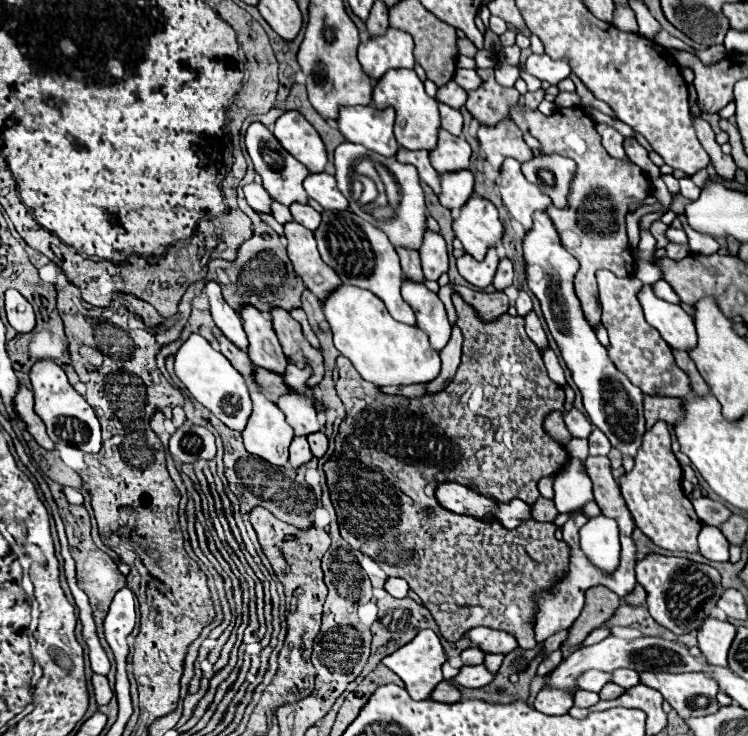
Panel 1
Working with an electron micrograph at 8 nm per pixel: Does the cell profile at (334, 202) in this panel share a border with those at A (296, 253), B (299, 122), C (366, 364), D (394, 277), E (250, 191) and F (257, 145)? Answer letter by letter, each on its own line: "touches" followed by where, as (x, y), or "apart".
A: apart
B: touches (316, 173)
C: apart
D: touches (336, 210)
E: apart
F: touches (303, 186)

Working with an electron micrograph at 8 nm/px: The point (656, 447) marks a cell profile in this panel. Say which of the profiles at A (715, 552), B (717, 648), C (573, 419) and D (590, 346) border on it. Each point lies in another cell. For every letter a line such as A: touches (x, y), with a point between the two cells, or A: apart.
A: touches (697, 538)
B: apart
C: apart
D: touches (640, 445)

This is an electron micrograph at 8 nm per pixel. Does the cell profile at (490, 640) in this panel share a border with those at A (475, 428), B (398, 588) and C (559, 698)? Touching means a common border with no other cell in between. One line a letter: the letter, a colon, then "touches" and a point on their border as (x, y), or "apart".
A: touches (497, 629)
B: apart
C: apart

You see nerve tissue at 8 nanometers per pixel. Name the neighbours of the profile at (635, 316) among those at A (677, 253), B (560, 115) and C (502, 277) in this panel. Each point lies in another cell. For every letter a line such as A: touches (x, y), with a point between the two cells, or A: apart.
A: apart
B: touches (596, 286)
C: apart

